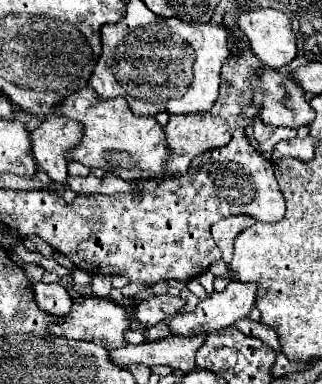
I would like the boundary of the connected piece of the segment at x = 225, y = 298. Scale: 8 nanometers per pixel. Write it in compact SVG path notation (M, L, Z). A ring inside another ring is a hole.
M230 281L222 293L212 293L206 299L202 299L192 313L166 317L166 325L170 327L174 335L198 335L198 333L208 333L208 331L220 331L232 325L234 321L248 317L248 313L256 305L256 297L258 297L258 285Z

